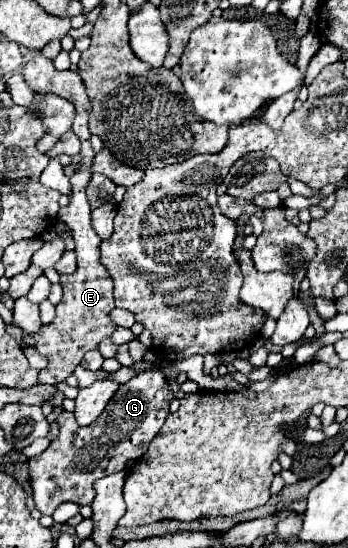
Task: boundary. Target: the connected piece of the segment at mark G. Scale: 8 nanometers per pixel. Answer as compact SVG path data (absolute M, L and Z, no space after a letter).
M155 370L137 374L129 382L121 384L101 416L85 428L77 426L71 412L59 414L59 436L51 440L49 448L39 454L39 458L29 458L29 480L37 510L51 516L63 502L89 506L95 498L93 482L97 478L125 470L129 460L137 460L141 454L145 454L149 442L163 426L173 398L175 396L165 374Z

